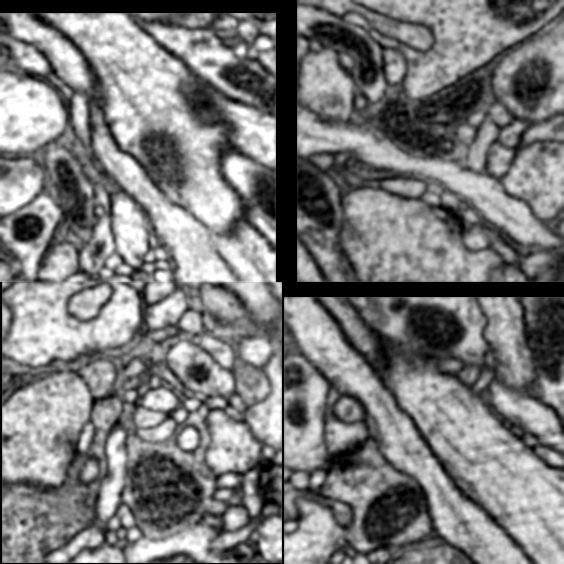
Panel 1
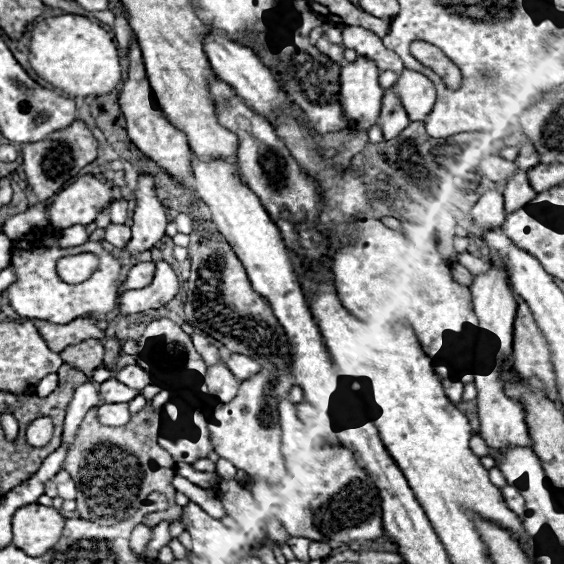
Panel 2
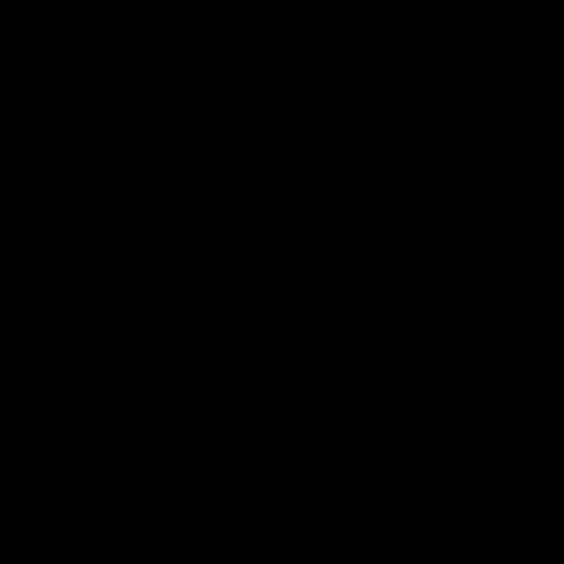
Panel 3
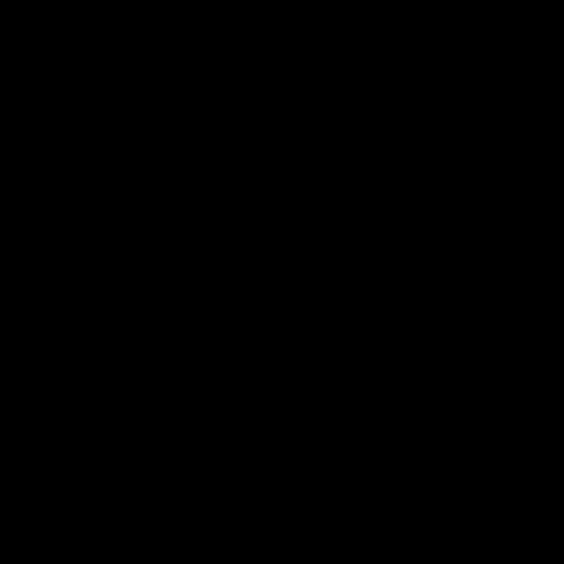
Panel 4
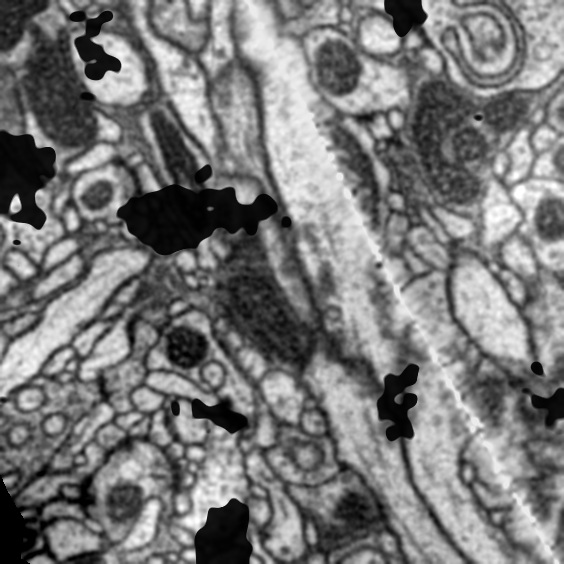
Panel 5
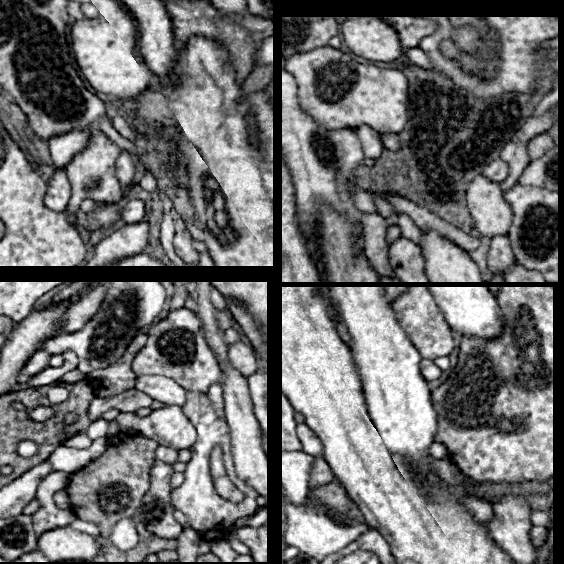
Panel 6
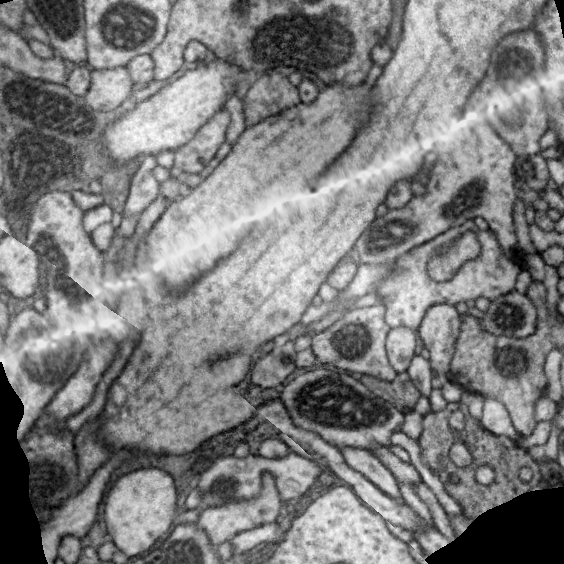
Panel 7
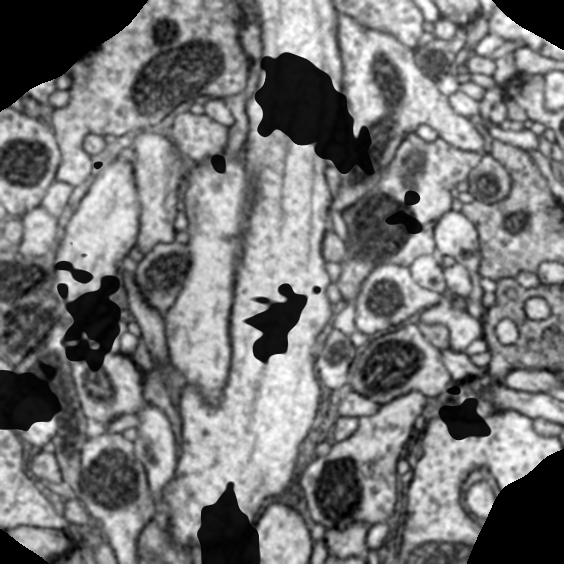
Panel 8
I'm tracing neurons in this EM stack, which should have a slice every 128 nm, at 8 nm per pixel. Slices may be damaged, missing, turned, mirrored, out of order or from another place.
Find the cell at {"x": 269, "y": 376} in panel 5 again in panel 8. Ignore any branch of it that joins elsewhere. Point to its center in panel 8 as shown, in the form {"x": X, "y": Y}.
{"x": 385, "y": 94}

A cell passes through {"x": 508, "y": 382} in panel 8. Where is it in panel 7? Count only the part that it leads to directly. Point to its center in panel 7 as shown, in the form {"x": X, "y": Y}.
{"x": 404, "y": 472}

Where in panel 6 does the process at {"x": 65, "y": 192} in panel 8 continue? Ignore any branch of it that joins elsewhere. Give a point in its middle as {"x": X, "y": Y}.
{"x": 502, "y": 257}

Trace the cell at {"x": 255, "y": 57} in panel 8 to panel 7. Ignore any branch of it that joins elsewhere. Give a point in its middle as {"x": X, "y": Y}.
{"x": 381, "y": 53}

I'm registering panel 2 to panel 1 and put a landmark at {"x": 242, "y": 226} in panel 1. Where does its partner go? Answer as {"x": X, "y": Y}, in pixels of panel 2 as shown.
{"x": 260, "y": 215}

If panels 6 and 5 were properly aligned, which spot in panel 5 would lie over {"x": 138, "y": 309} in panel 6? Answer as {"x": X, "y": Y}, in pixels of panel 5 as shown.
{"x": 150, "y": 308}

